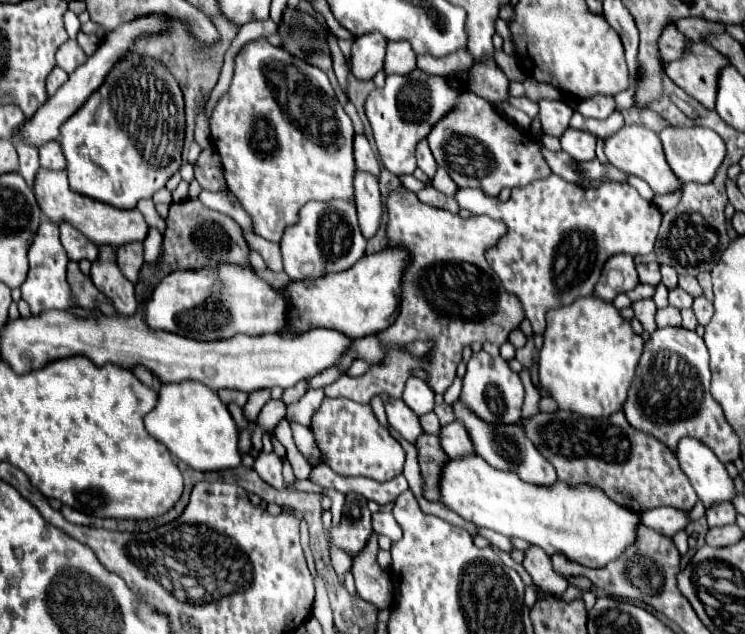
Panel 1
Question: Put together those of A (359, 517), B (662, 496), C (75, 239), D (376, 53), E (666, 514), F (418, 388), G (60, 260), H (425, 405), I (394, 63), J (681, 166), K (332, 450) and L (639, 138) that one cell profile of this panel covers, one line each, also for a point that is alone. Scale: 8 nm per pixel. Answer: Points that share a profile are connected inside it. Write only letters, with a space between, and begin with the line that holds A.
A
B
C
D
E
F H
G
I
J
K
L

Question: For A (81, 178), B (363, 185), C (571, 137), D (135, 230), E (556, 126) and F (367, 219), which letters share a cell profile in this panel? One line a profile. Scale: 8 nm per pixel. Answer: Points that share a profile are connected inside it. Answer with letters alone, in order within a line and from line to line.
A
B F
C
D
E

